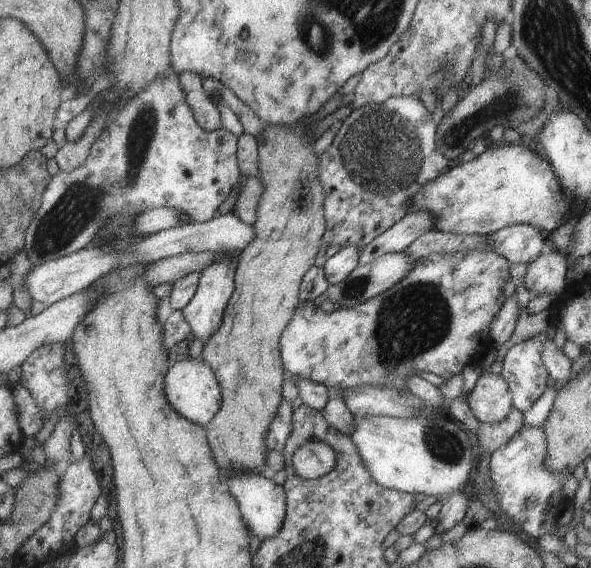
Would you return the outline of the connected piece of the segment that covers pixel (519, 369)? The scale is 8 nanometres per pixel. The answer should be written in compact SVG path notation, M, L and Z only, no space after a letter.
M545 332L515 344L503 358L501 376L511 391L513 406L525 412L529 410L547 387L550 372L541 358L543 344L549 340Z

